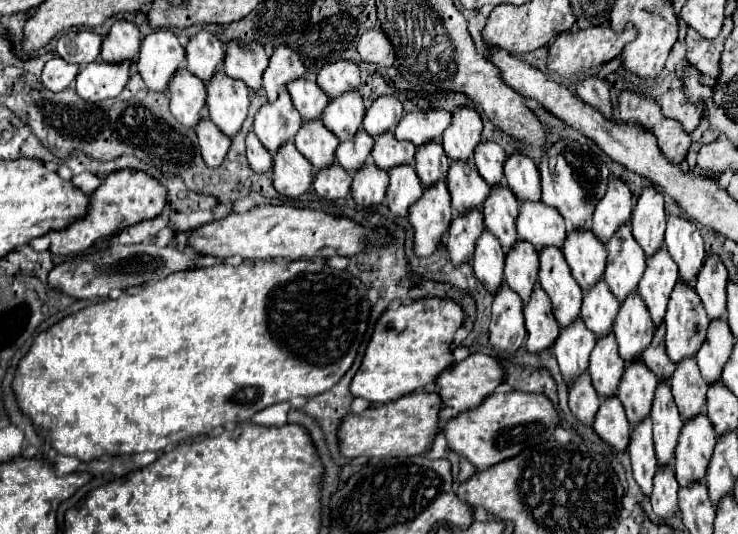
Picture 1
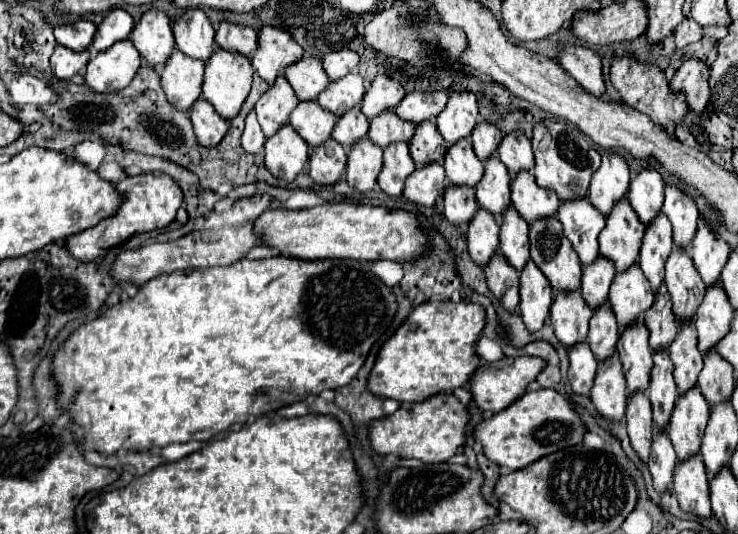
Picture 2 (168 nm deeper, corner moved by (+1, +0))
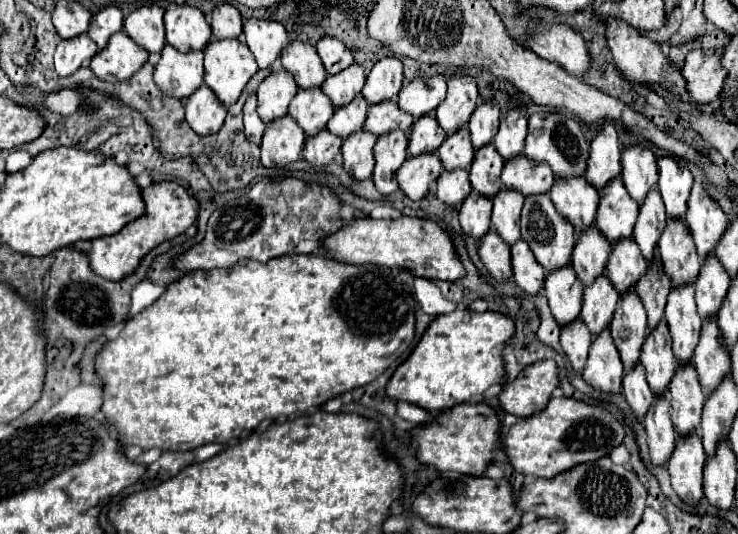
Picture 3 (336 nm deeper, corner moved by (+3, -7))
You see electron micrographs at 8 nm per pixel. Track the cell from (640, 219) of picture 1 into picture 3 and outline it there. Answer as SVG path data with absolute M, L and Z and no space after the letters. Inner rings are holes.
M630 145L622 149L622 181L634 201L642 203L648 189L658 181L656 157L650 149L640 145Z

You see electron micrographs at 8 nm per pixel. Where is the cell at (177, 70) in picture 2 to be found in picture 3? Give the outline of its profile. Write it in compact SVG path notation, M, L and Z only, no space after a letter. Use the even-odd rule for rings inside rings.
M166 45L154 71L154 81L160 85L164 95L178 99L190 97L202 85L202 57L202 51L180 53L178 49L172 49L172 45Z

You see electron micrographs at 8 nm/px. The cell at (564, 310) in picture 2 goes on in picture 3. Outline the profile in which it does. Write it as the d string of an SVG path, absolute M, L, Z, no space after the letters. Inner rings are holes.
M572 265L548 273L544 279L544 293L548 297L552 315L560 325L574 321L582 307L582 281L576 277Z

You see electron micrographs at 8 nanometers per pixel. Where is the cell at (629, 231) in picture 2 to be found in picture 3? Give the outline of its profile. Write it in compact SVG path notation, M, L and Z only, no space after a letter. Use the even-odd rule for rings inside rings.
M616 177L600 191L596 225L610 243L618 241L620 237L632 237L632 229L638 217L638 207L640 205L632 201L620 177Z

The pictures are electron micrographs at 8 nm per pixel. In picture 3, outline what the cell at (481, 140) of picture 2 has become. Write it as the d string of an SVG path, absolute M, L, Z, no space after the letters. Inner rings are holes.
M494 97L488 99L488 101L482 101L476 107L476 113L472 113L472 117L468 121L468 129L470 129L470 135L472 135L472 145L476 149L488 145L498 131L498 123L500 123L498 101Z

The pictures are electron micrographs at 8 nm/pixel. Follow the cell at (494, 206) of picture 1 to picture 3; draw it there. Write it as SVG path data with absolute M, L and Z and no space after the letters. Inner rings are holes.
M484 145L484 149L476 149L476 157L472 161L470 169L470 183L472 189L492 197L500 191L500 171L502 171L504 159L500 153L496 153L494 145Z

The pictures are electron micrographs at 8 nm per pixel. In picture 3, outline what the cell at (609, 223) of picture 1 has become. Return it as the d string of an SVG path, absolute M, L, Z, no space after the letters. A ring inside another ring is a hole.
M606 121L598 135L590 143L588 155L588 169L586 179L596 187L602 189L610 179L620 175L620 143L616 127Z

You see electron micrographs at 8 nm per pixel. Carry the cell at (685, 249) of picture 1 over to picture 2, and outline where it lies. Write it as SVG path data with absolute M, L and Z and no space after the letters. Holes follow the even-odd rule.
M666 186L666 200L662 210L672 224L674 244L678 248L688 248L698 230L696 202L684 192L680 192L676 186Z

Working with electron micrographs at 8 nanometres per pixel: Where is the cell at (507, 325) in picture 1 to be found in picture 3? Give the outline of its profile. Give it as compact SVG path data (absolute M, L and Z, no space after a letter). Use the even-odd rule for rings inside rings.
M490 229L484 237L484 241L480 241L480 257L482 257L484 265L488 267L488 271L496 279L510 279L512 277L510 247L504 245L504 241L500 241L500 237L496 237L494 229Z

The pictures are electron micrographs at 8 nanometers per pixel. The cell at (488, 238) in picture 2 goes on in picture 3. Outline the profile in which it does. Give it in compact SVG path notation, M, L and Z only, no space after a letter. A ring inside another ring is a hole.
M470 191L470 195L460 205L462 231L480 241L490 229L490 217L492 217L492 199L480 197L480 193Z

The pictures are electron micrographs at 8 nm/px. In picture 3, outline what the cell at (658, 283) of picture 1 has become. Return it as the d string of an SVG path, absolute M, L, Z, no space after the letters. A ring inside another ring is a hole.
M652 187L646 201L640 205L640 215L634 225L634 241L640 245L644 259L650 263L654 257L654 247L666 225L666 209L660 197L660 189Z

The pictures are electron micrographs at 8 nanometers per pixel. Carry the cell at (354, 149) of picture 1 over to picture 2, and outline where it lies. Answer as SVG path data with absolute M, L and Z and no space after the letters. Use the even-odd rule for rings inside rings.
M356 106L350 112L346 112L342 118L338 118L332 138L344 148L348 148L354 146L354 142L358 142L360 138L366 138L366 134L368 134L368 120L360 112L360 106Z

